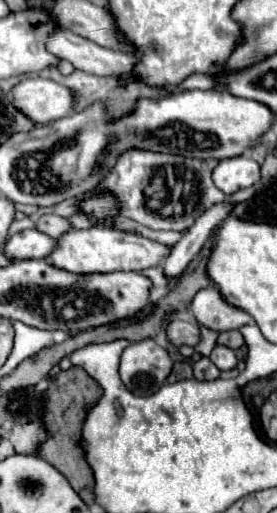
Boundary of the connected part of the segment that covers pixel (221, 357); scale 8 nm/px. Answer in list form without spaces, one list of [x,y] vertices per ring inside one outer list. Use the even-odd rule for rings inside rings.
[[[217,345],[217,347],[211,351],[209,359],[211,359],[221,371],[229,371],[229,369],[233,369],[233,367],[237,365],[237,357],[235,357],[233,349],[229,349],[229,347],[219,347],[219,345]]]

